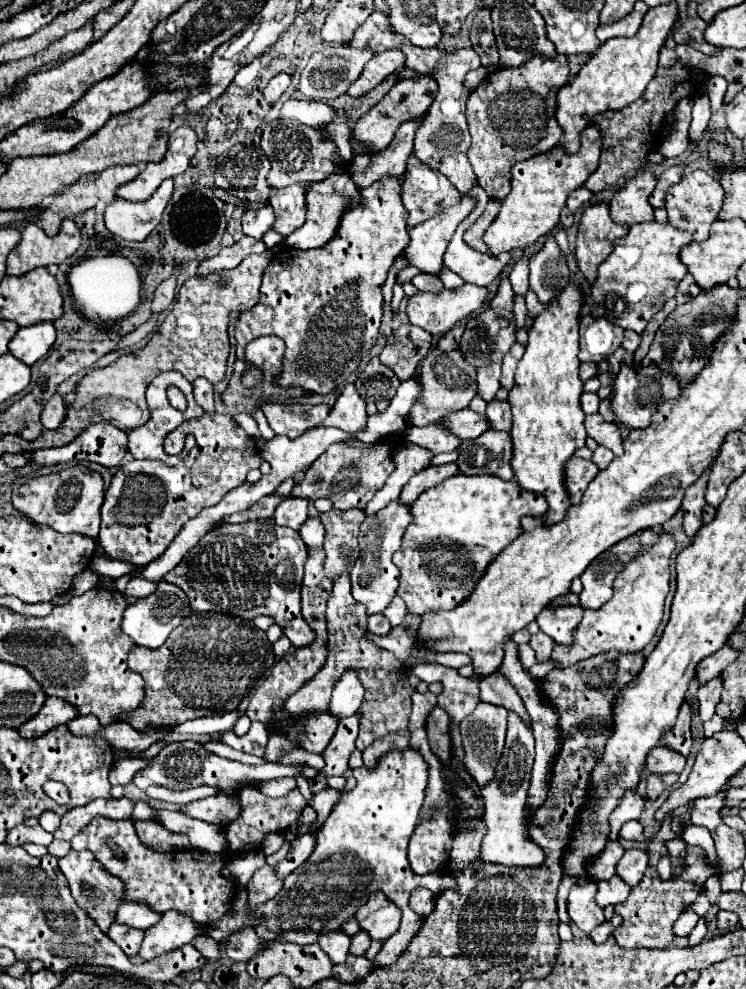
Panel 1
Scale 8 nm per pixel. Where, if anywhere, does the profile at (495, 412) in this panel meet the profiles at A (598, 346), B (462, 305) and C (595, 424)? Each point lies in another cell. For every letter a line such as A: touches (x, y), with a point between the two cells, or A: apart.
A: apart
B: apart
C: apart

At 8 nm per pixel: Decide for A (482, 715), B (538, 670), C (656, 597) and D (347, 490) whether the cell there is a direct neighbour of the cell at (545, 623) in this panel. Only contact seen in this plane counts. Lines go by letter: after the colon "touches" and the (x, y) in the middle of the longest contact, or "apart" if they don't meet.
A: apart
B: apart
C: touches (573, 633)
D: apart

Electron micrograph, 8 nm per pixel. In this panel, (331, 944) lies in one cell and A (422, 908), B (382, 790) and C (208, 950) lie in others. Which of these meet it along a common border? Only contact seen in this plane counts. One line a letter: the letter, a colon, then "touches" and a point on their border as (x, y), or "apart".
A: apart
B: touches (325, 933)
C: apart

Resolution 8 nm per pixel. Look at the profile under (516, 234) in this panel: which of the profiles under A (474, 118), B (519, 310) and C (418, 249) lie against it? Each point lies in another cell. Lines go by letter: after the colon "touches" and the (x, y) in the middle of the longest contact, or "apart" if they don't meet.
A: touches (521, 161)
B: apart
C: apart

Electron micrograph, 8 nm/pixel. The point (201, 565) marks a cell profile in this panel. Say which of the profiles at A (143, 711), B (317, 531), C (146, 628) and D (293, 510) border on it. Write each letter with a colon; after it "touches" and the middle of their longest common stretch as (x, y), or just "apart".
A: touches (223, 614)
B: touches (302, 540)
C: touches (181, 590)
D: touches (283, 526)

